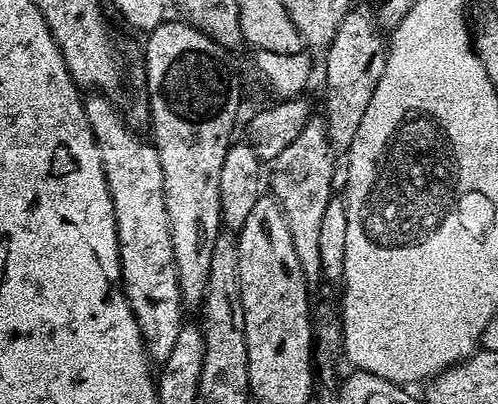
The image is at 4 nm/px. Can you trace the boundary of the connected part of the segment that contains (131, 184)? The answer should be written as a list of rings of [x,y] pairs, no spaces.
[[[105,94],[86,95],[85,113],[91,132],[95,134],[99,146],[99,158],[103,158],[103,170],[107,178],[107,186],[111,194],[111,202],[115,206],[115,224],[119,238],[119,262],[121,263],[121,284],[125,288],[125,297],[135,314],[135,322],[139,322],[141,337],[145,343],[145,353],[149,355],[154,365],[160,366],[171,355],[175,341],[179,339],[179,330],[183,323],[183,305],[181,291],[177,281],[175,254],[171,246],[171,226],[167,218],[167,202],[163,186],[163,166],[159,162],[157,149],[148,139],[145,140],[134,129],[129,127],[129,121],[112,104]]]

